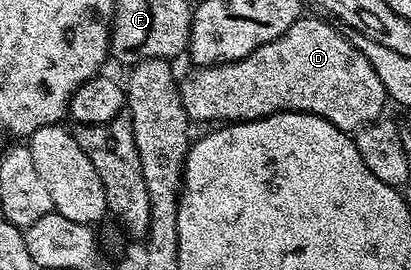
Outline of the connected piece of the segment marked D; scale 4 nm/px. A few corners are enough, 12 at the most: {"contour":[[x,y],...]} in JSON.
{"contour":[[326,17],[178,79],[192,123],[384,117],[385,84]]}

